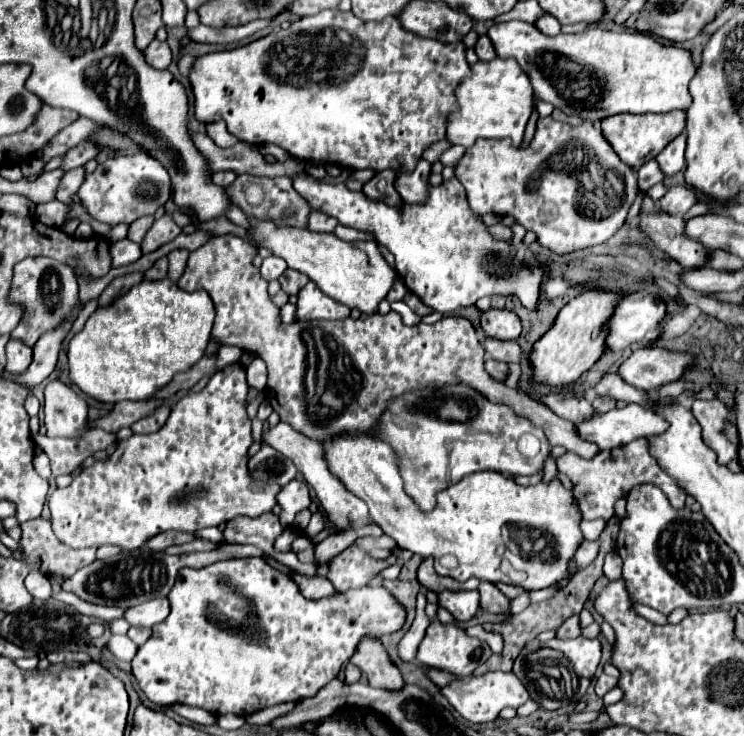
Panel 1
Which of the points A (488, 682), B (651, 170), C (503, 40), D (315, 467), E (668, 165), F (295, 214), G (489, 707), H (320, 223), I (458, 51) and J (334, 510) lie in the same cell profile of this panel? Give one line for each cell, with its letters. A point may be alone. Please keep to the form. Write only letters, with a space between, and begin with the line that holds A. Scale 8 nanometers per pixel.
A G
B
C
D J
E
F
H
I

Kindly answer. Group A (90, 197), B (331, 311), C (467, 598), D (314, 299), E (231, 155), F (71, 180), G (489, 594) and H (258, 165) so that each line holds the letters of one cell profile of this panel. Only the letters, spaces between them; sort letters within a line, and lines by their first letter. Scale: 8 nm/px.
A
B D
C
E H
F
G

